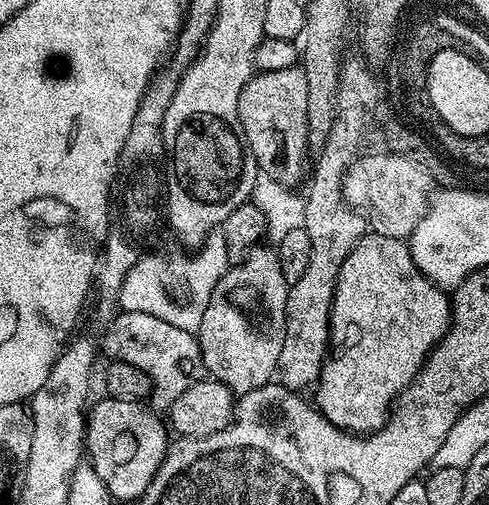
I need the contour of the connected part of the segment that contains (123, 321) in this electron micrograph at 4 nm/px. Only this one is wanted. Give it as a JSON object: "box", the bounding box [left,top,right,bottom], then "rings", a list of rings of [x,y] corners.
{"box":[103,310,204,407],"rings":[[[121,310],[119,314],[113,317],[104,335],[103,354],[105,351],[109,360],[129,363],[134,369],[147,373],[152,380],[151,406],[171,407],[181,393],[186,393],[190,385],[202,378],[204,362],[200,356],[199,338],[193,332],[178,329],[178,325],[170,325],[170,321],[162,321],[162,317],[150,313]]]}

